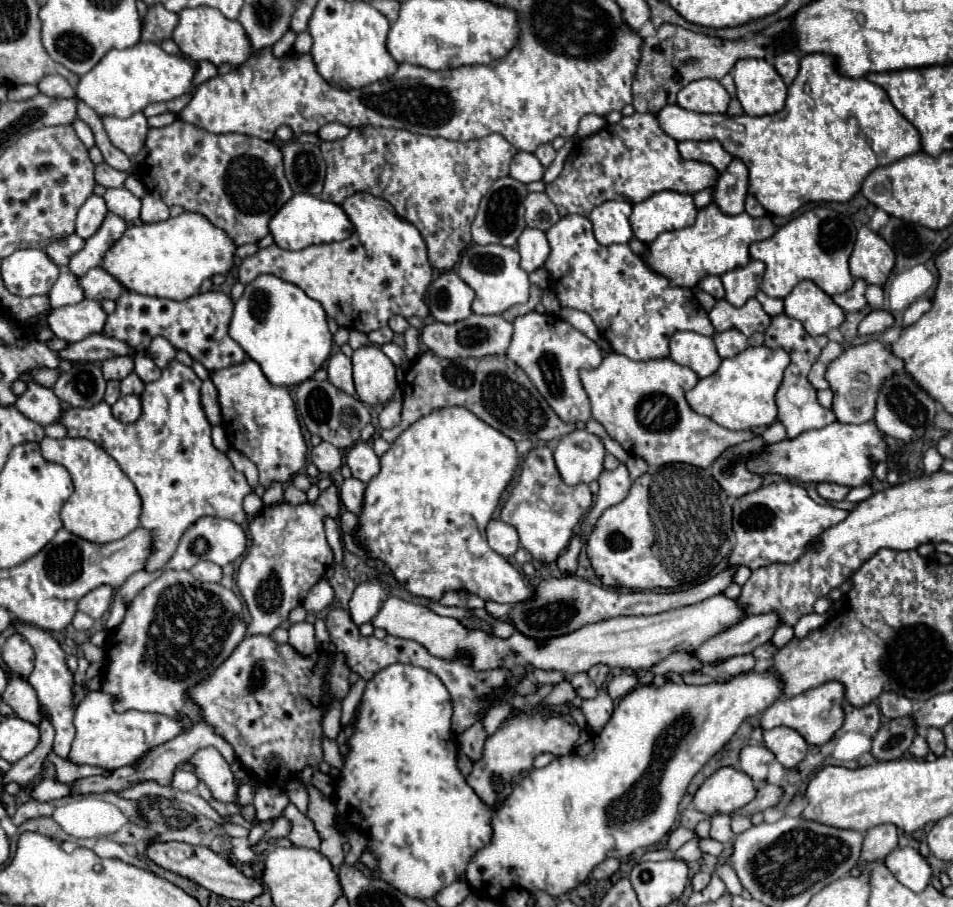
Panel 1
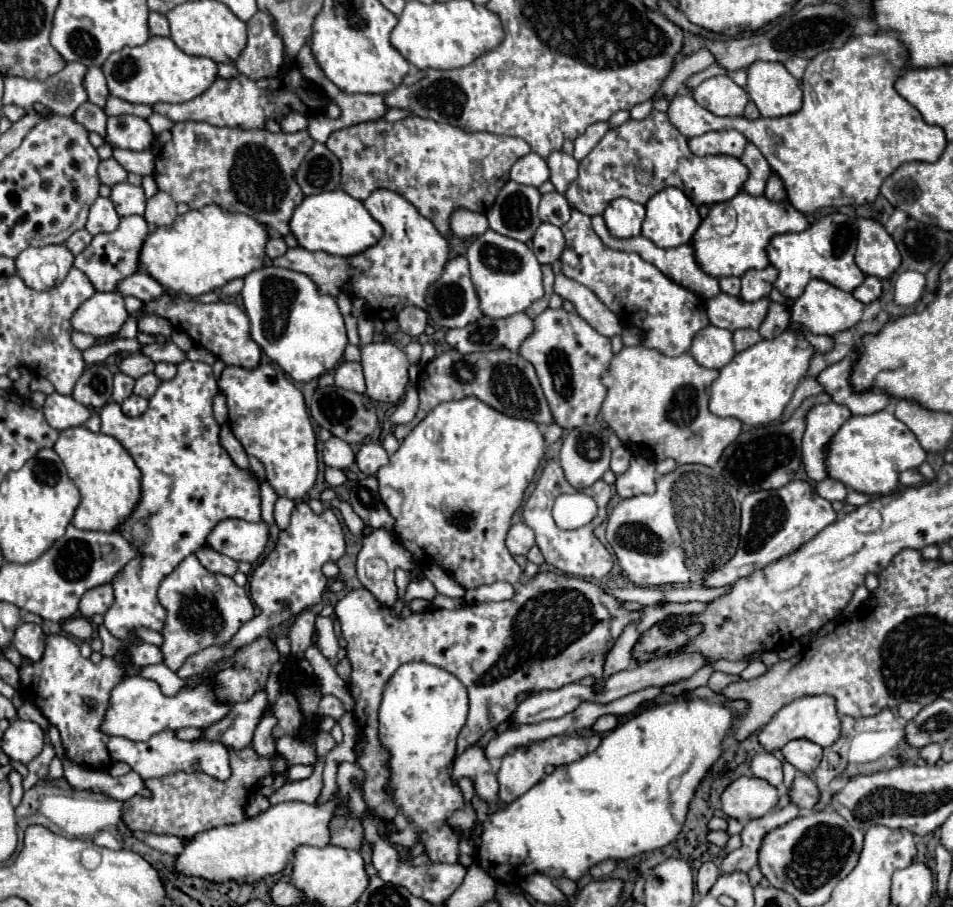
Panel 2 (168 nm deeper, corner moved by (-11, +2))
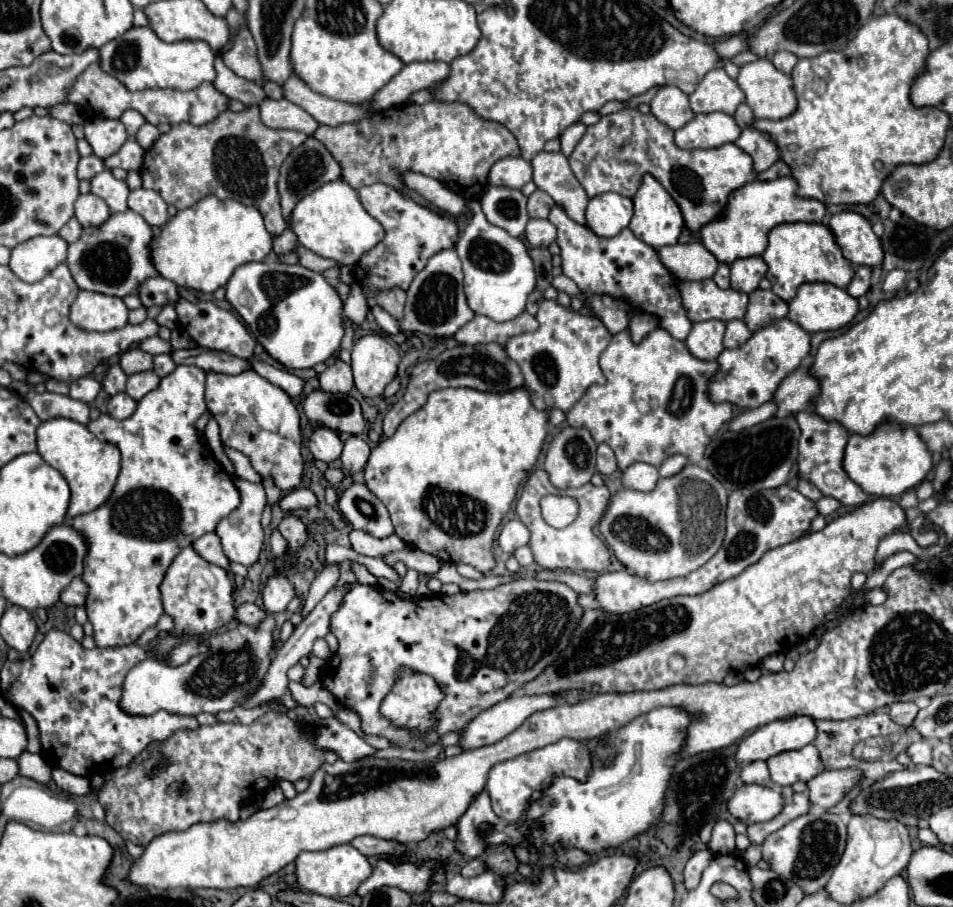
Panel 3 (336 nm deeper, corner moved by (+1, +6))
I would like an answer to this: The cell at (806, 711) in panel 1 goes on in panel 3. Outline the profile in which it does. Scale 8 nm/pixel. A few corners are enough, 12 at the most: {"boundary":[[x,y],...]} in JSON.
{"boundary":[[808,716],[776,720],[746,736],[740,766],[800,750],[816,738]]}

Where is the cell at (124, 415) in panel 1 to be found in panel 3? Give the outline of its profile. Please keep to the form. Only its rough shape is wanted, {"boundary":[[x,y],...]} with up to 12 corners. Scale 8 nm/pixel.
{"boundary":[[126,392],[108,400],[108,414],[124,420],[136,410],[136,400]]}

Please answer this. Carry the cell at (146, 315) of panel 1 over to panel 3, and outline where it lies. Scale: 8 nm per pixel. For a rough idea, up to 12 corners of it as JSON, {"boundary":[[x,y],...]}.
{"boundary":[[180,300],[178,322],[198,346],[252,358],[246,326],[212,302]]}

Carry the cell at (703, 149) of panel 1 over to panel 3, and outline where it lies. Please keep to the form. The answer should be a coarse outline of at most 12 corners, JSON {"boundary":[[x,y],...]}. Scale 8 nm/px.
{"boundary":[[724,112],[696,114],[674,132],[678,148],[736,142],[740,126]]}

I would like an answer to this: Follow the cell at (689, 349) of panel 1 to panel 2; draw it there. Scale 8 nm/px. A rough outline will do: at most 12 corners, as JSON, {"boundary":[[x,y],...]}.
{"boundary":[[706,326],[690,354],[704,368],[724,368],[736,354],[732,332]]}

